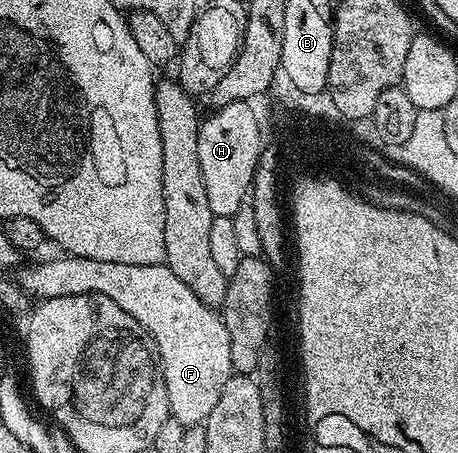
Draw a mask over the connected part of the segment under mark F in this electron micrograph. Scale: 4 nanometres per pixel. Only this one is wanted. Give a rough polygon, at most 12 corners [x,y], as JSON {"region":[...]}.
{"region":[[60,255],[36,299],[107,295],[159,351],[169,416],[200,425],[234,376],[218,310],[168,265]]}

